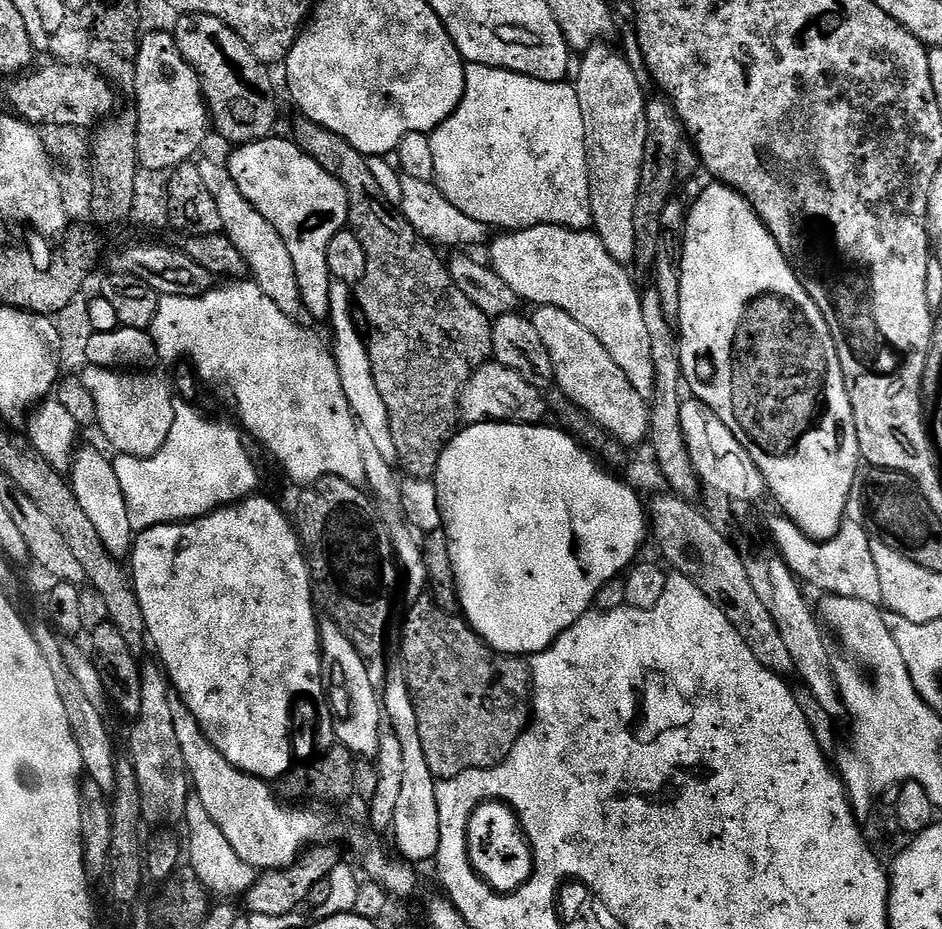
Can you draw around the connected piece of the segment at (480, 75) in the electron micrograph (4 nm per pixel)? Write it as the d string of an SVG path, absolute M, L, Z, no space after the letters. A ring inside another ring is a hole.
M468 64L464 70L464 97L462 102L430 133L432 149L434 150L434 181L436 187L462 210L474 218L474 222L482 222L492 230L520 231L533 228L536 225L552 224L562 225L576 231L585 231L591 227L592 207L590 206L589 166L588 151L585 146L585 123L582 119L582 108L578 103L578 94L575 87L567 81L546 82L532 76L518 74L517 72L505 73L501 68L491 68L485 64Z

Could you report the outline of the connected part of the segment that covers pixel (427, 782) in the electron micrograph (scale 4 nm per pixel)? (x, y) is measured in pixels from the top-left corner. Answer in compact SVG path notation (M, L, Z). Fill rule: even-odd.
M403 675L396 677L382 688L382 712L390 723L391 731L396 733L396 739L400 741L400 753L404 770L400 778L402 794L400 803L404 816L397 819L394 824L396 832L396 848L401 852L399 855L405 861L417 862L416 860L431 861L438 850L438 838L440 837L440 819L438 818L438 806L436 805L436 786L432 771L426 766L426 758L422 754L422 742L418 738L418 718L414 714L412 699L408 693L408 687Z

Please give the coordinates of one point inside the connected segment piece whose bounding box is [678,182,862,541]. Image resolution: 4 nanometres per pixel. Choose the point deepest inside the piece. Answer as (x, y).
(754, 348)

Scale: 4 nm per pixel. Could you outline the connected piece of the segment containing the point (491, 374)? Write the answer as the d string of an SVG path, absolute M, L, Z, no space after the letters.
M489 362L476 371L460 392L458 416L465 425L507 422L509 424L539 424L549 415L545 393L530 386L526 378L514 374L506 366Z

